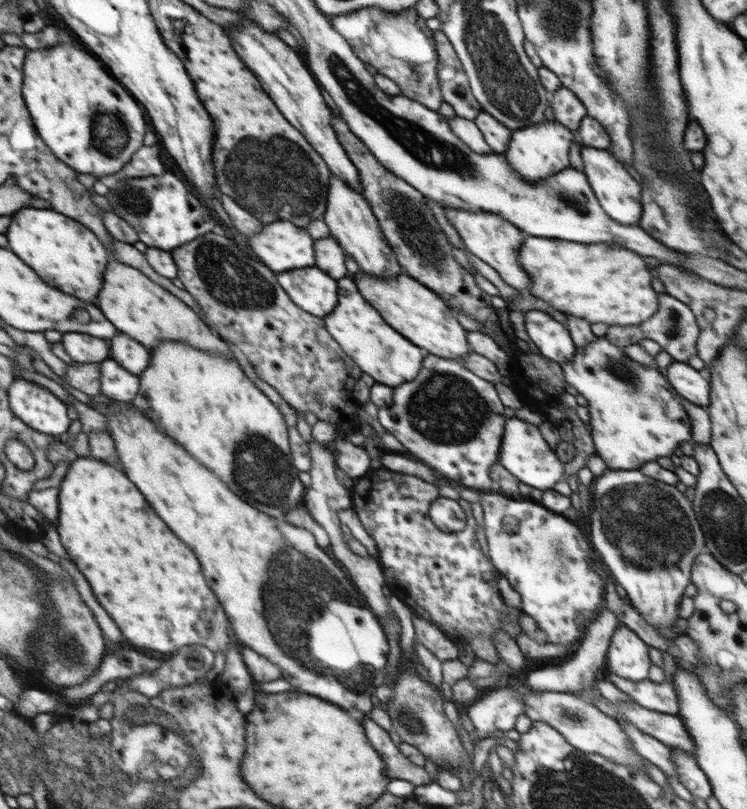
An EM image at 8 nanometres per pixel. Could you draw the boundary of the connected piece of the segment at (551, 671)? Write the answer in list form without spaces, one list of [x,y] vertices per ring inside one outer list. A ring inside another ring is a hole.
[[[600,607],[598,614],[594,620],[591,620],[586,625],[582,638],[580,639],[579,648],[576,648],[576,653],[568,661],[560,665],[543,665],[530,674],[525,681],[526,688],[532,692],[562,692],[562,693],[583,693],[588,686],[592,685],[598,678],[597,670],[607,664],[607,652],[611,643],[611,636],[614,631],[620,627],[620,618],[618,614],[610,612],[610,609]]]

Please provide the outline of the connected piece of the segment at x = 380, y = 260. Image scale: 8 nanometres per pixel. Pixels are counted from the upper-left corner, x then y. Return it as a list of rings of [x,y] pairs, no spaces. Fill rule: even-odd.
[[[336,175],[329,176],[327,204],[323,215],[324,222],[330,229],[331,236],[358,262],[362,272],[373,277],[395,277],[400,274],[401,266],[392,247],[386,242],[372,208],[362,194],[357,193]]]

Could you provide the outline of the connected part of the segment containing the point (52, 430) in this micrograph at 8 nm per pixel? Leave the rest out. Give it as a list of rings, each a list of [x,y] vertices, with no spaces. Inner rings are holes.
[[[15,378],[7,394],[11,409],[29,427],[56,437],[64,437],[68,433],[71,420],[67,403],[47,387]]]

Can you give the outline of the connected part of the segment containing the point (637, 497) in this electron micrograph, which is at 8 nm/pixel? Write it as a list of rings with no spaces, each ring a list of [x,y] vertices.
[[[639,469],[632,470],[609,470],[602,475],[596,476],[596,485],[591,488],[592,502],[594,506],[592,508],[592,526],[590,526],[590,542],[594,546],[594,550],[600,554],[602,562],[608,566],[609,576],[612,578],[615,585],[619,584],[626,591],[626,598],[628,602],[636,609],[636,612],[646,620],[648,626],[652,626],[654,630],[658,631],[665,639],[671,641],[679,636],[678,631],[675,631],[677,625],[679,624],[679,604],[684,595],[686,586],[691,584],[691,570],[692,566],[698,555],[706,551],[707,546],[705,543],[705,538],[700,528],[700,523],[696,518],[696,513],[694,512],[692,503],[686,498],[684,493],[678,492],[672,484],[666,484],[662,481],[656,480],[646,476]]]

